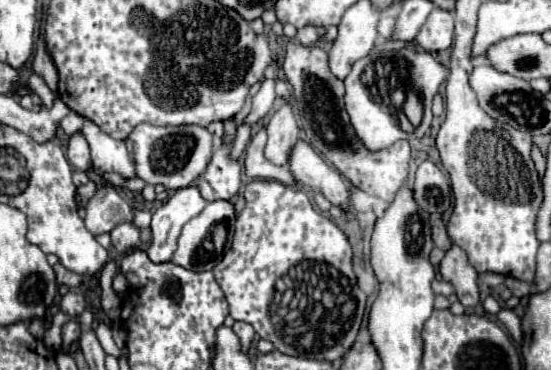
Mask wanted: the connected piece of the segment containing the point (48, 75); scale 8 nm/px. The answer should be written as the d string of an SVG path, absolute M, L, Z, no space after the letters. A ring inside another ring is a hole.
M42 30L40 31L35 45L34 63L32 63L34 73L40 75L40 77L46 81L46 85L50 87L52 93L58 93L58 71L56 71L56 65L54 65L52 57L50 57L48 49L46 49Z

